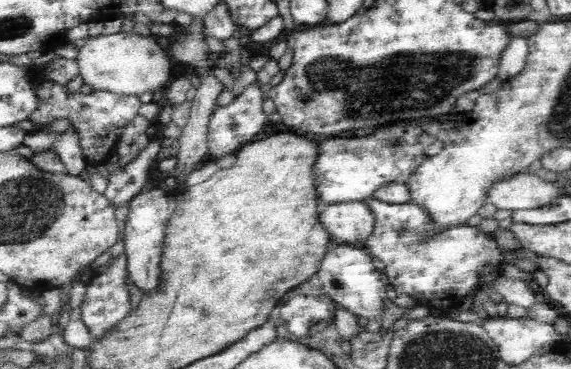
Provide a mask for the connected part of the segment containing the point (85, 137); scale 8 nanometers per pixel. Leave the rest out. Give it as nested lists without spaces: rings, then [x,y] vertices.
[[[42,78],[33,81],[32,90],[37,105],[29,112],[26,119],[35,130],[25,131],[25,135],[44,131],[57,121],[67,121],[77,140],[84,162],[91,166],[109,162],[109,159],[115,155],[119,141],[125,133],[125,125],[139,115],[143,105],[141,94],[121,95],[102,89],[92,89],[89,93],[82,93],[80,90],[69,90],[68,85],[53,83]]]

